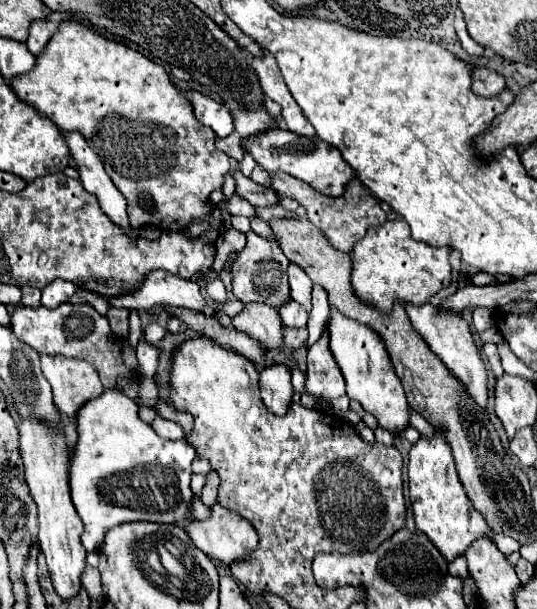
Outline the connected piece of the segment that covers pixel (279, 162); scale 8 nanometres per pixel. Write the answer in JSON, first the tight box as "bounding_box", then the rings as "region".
{"bounding_box":[241,129,353,197],"region":[[[269,129],[267,133],[259,133],[259,137],[251,137],[251,141],[243,141],[241,149],[249,153],[255,159],[255,163],[267,173],[283,171],[291,177],[297,177],[309,183],[319,193],[325,193],[331,197],[343,195],[347,181],[353,177],[353,169],[347,167],[341,153],[333,149],[329,143],[321,141],[319,137],[301,137],[287,129]]]}

